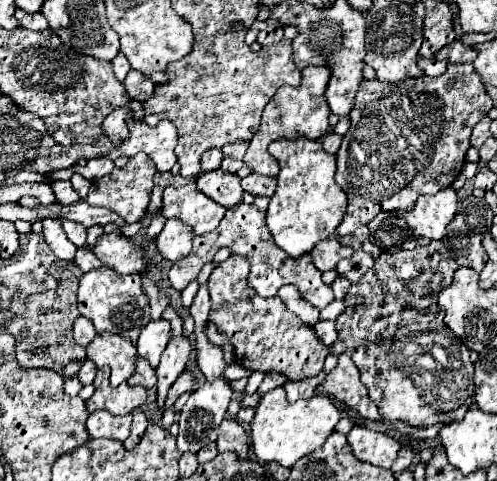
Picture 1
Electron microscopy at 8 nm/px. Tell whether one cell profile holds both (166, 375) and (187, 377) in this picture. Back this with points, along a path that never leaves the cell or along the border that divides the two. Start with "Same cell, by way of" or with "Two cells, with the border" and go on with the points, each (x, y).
Two cells, with the border (161, 412), (165, 400), (167, 399), (169, 388), (171, 388), (171, 386), (177, 381), (177, 378), (179, 378), (179, 376), (186, 370)

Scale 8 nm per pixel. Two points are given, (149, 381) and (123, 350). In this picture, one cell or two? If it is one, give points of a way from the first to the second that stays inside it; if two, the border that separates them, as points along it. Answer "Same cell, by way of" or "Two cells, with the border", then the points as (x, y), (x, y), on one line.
Two cells, with the border (127, 381), (130, 378), (130, 375), (134, 372), (134, 359), (137, 355)

